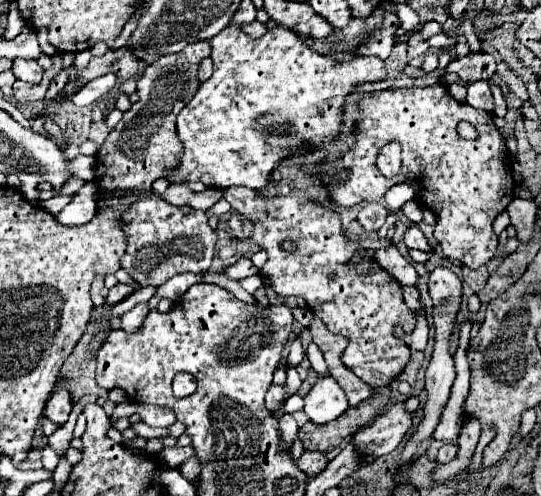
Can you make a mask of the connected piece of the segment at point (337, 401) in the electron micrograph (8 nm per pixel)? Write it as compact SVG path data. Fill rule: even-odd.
M318 375L316 383L304 397L304 411L310 421L326 425L340 417L348 407L348 399L332 375Z

